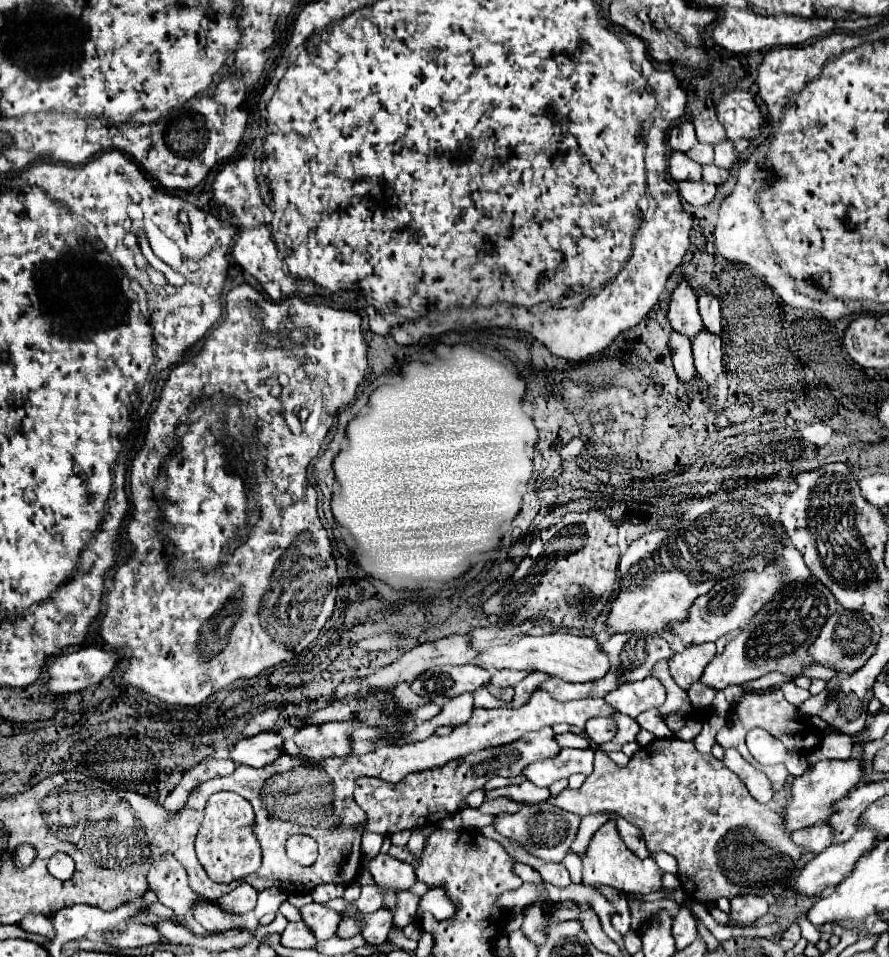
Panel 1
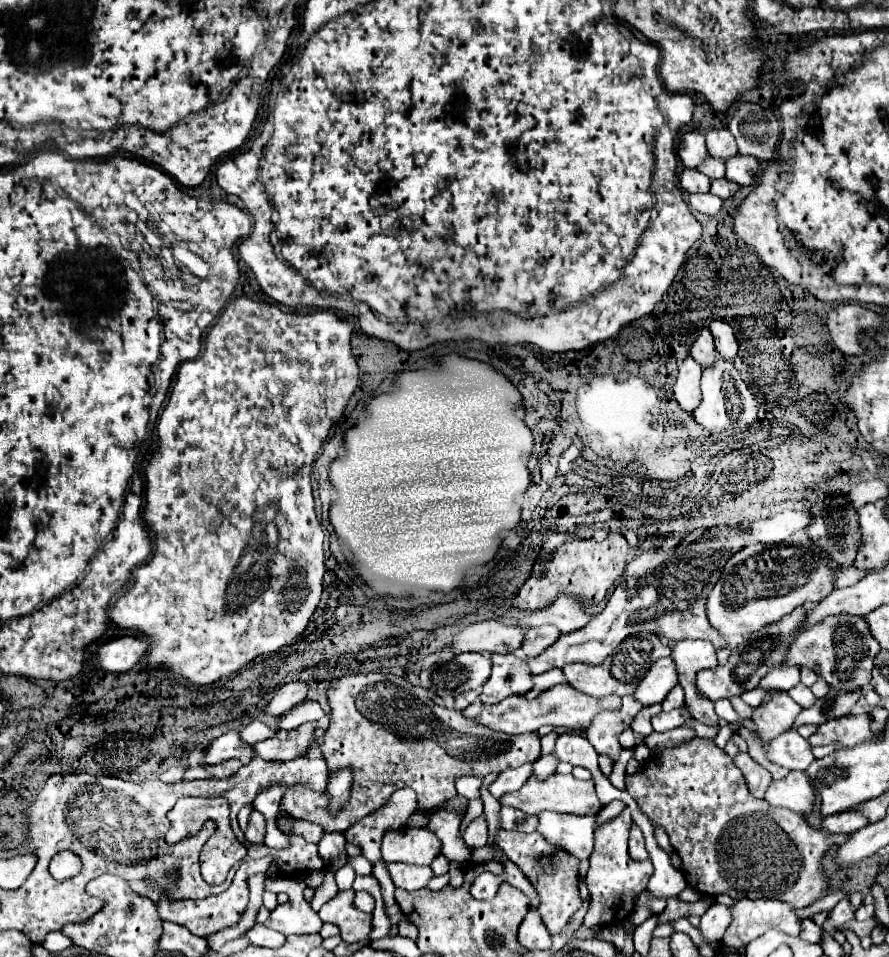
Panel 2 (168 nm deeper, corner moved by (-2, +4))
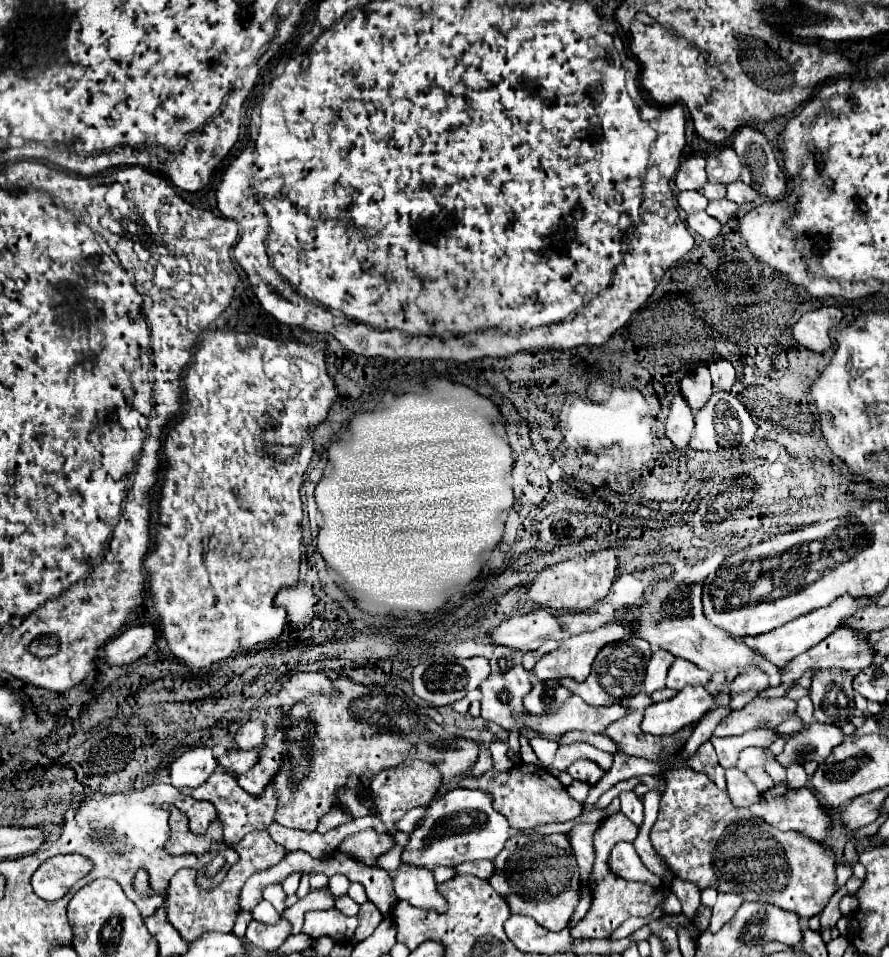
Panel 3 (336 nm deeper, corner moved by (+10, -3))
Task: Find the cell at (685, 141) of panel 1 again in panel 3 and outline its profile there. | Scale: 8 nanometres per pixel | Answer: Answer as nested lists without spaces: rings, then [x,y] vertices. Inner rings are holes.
[[[688,156],[680,164],[674,182],[676,182],[678,190],[700,190],[708,182],[706,160],[700,156]]]

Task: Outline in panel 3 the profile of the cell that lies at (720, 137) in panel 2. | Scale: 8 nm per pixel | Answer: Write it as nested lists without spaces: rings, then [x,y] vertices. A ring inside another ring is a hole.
[[[722,146],[714,156],[706,158],[706,172],[710,182],[730,184],[740,178],[742,164],[730,146]]]

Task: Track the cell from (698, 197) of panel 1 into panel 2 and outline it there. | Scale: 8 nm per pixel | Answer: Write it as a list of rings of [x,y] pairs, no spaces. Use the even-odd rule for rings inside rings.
[[[692,193],[690,195],[690,207],[704,213],[704,215],[716,215],[722,207],[722,199],[712,193]]]

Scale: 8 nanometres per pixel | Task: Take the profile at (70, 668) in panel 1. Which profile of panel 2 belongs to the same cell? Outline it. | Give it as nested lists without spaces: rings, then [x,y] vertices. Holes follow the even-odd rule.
[[[124,635],[100,645],[96,653],[96,663],[106,673],[122,673],[132,669],[144,657],[146,649],[146,641],[132,635]]]

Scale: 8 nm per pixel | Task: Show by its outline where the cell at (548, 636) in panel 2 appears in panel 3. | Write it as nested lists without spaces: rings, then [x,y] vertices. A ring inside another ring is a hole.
[[[542,646],[542,648],[538,648],[538,650],[534,650],[534,652],[526,652],[524,654],[524,668],[528,668],[530,672],[534,670],[534,664],[542,658],[542,656],[546,656],[548,652],[552,652],[554,648],[552,646]]]

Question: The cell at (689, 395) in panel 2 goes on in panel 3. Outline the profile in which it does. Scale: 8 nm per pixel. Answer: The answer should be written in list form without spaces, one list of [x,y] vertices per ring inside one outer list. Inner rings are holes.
[[[678,392],[670,404],[670,414],[666,418],[666,436],[678,450],[682,450],[688,446],[692,430],[694,430],[692,412],[688,410],[688,404],[684,404],[684,398]]]

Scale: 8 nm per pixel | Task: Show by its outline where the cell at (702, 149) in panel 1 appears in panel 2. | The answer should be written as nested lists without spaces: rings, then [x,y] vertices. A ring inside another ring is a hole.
[[[708,155],[708,157],[698,165],[698,169],[700,169],[704,175],[708,175],[710,179],[720,179],[720,177],[724,177],[724,161],[718,159],[718,157],[712,157],[712,155]]]

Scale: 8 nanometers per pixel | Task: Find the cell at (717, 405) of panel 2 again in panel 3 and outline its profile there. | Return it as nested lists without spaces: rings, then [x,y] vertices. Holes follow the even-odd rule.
[[[714,390],[712,398],[702,408],[702,412],[694,414],[694,422],[696,422],[696,428],[694,428],[690,448],[704,450],[704,452],[720,452],[722,448],[728,448],[728,446],[730,448],[744,448],[754,440],[756,430],[758,430],[750,412],[736,400],[734,394],[724,392],[724,390]]]

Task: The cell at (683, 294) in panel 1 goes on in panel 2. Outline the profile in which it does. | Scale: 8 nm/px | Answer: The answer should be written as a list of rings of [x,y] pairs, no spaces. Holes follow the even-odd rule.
[[[700,327],[700,329],[698,329],[696,341],[692,343],[690,353],[692,353],[692,357],[694,357],[702,367],[712,365],[712,361],[714,361],[714,357],[716,357],[716,349],[714,349],[714,339],[712,339],[712,333],[710,333],[708,327]]]

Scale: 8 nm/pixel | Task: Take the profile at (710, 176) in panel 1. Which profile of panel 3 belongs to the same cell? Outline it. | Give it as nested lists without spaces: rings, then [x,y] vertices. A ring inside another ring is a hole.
[[[712,200],[710,204],[708,204],[708,208],[706,208],[706,212],[710,214],[710,216],[714,216],[718,222],[722,222],[722,224],[726,224],[730,218],[734,218],[736,216],[736,210],[738,210],[738,206],[734,204],[734,202],[730,202],[730,200]]]

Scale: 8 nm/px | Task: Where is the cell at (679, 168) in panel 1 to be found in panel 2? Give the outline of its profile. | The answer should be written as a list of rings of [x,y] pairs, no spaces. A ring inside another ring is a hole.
[[[684,167],[680,171],[680,185],[688,191],[688,193],[706,193],[710,189],[710,179],[704,177],[700,171],[696,169],[688,169]]]

